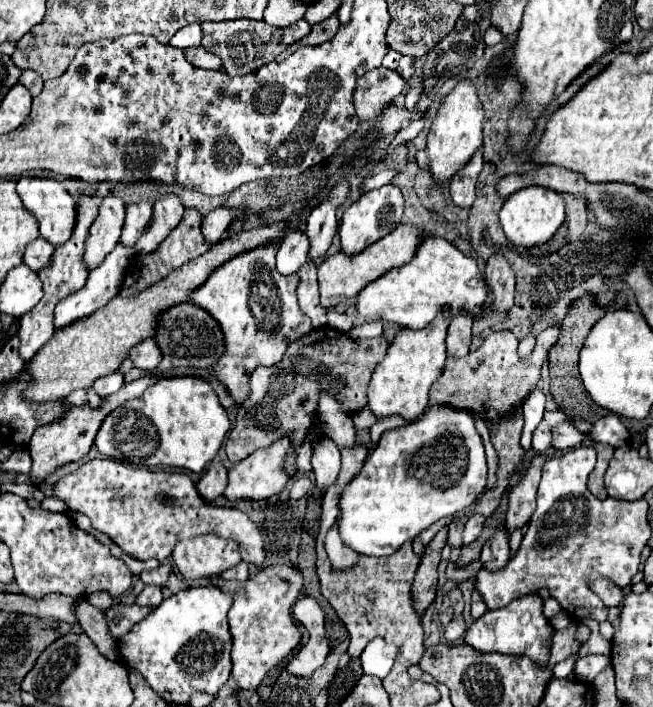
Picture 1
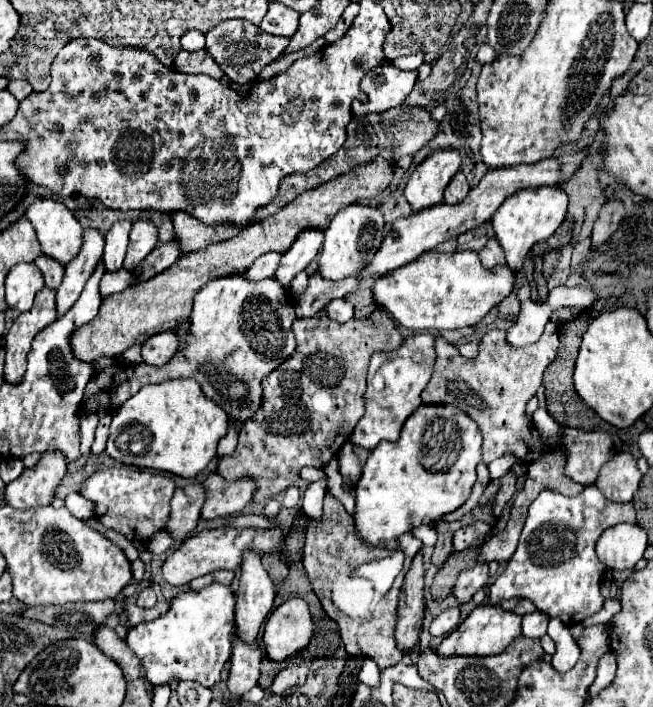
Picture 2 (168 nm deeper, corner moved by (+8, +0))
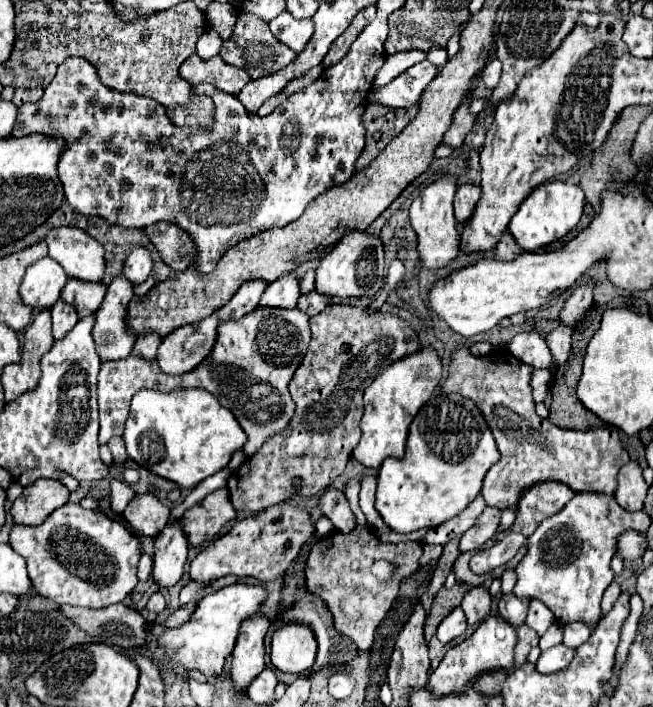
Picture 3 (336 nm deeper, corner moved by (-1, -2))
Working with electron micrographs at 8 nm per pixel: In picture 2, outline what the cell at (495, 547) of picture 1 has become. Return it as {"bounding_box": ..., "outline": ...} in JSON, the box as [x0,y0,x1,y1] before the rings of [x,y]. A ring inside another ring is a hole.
{"bounding_box":[453,564,489,604],"outline":[[[477,564],[477,566],[473,566],[473,568],[459,574],[459,580],[453,588],[455,598],[459,600],[459,604],[463,604],[463,602],[471,600],[471,596],[479,588],[487,586],[487,582],[489,582],[489,564]]]}

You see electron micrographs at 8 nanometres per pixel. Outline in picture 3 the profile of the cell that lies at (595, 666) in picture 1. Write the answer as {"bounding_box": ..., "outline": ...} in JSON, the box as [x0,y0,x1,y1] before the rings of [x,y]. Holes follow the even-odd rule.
{"bounding_box":[536,644,574,674],"outline":[[[558,644],[558,646],[540,654],[540,658],[536,662],[536,670],[540,674],[550,674],[550,672],[566,668],[572,662],[572,658],[574,658],[574,648]]]}

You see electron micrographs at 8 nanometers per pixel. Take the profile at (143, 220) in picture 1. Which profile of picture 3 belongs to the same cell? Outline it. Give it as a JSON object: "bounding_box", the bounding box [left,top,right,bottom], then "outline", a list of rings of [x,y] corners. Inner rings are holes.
{"bounding_box":[92,274,134,362],"outline":[[[120,274],[106,290],[104,302],[96,312],[92,338],[102,362],[126,358],[134,348],[134,334],[126,326],[126,310],[132,298],[132,284]]]}

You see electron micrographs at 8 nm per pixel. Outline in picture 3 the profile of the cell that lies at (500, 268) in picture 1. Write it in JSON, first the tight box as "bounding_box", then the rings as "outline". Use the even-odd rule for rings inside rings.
{"bounding_box":[496,232,522,260],"outline":[[[506,232],[502,236],[502,240],[496,246],[496,260],[514,260],[518,254],[522,254],[520,246],[514,242],[514,236],[510,232]]]}

